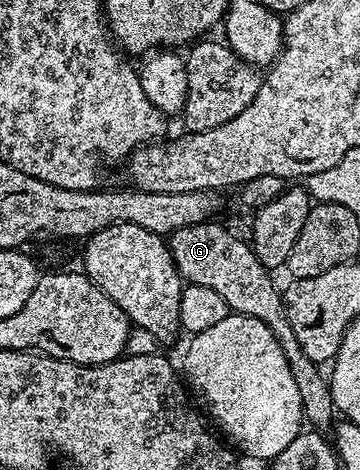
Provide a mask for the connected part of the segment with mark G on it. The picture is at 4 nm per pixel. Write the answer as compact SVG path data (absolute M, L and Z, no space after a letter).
M209 221L198 225L186 225L167 236L166 242L174 257L174 265L178 269L180 278L184 280L185 284L207 285L209 289L215 289L222 296L222 301L226 301L229 312L254 317L265 323L278 337L286 357L290 361L295 360L296 355L301 354L298 337L294 337L294 329L288 320L288 306L284 304L281 288L276 288L276 283L272 280L273 272L264 267L262 261L258 261L258 257L252 252L251 242L244 240L243 243L234 232L227 231L222 224L216 222Z

